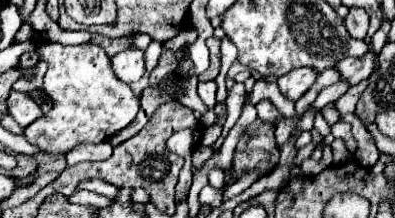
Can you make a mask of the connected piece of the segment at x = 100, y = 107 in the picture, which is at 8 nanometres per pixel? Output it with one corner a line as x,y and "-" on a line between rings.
48,42
38,46
36,52
40,60
48,64
44,92
52,98
52,108
26,126
24,136
30,144
38,146
42,154
66,158
66,154
80,144
110,140
134,120
140,108
140,98
114,74
108,54
98,44
64,46

